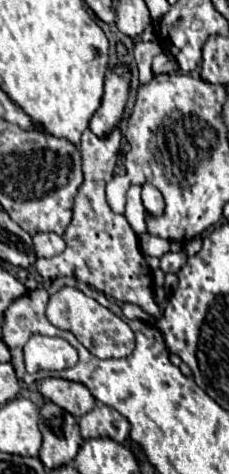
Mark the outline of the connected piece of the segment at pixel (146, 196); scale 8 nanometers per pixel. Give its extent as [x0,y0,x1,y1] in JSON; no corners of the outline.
[143,184,165,216]

